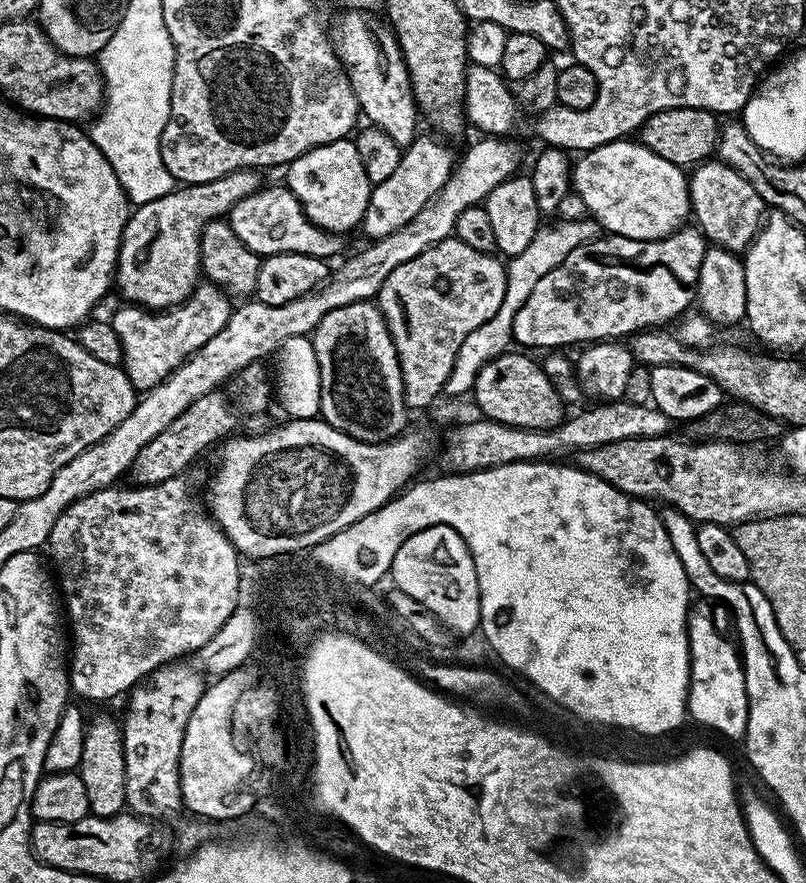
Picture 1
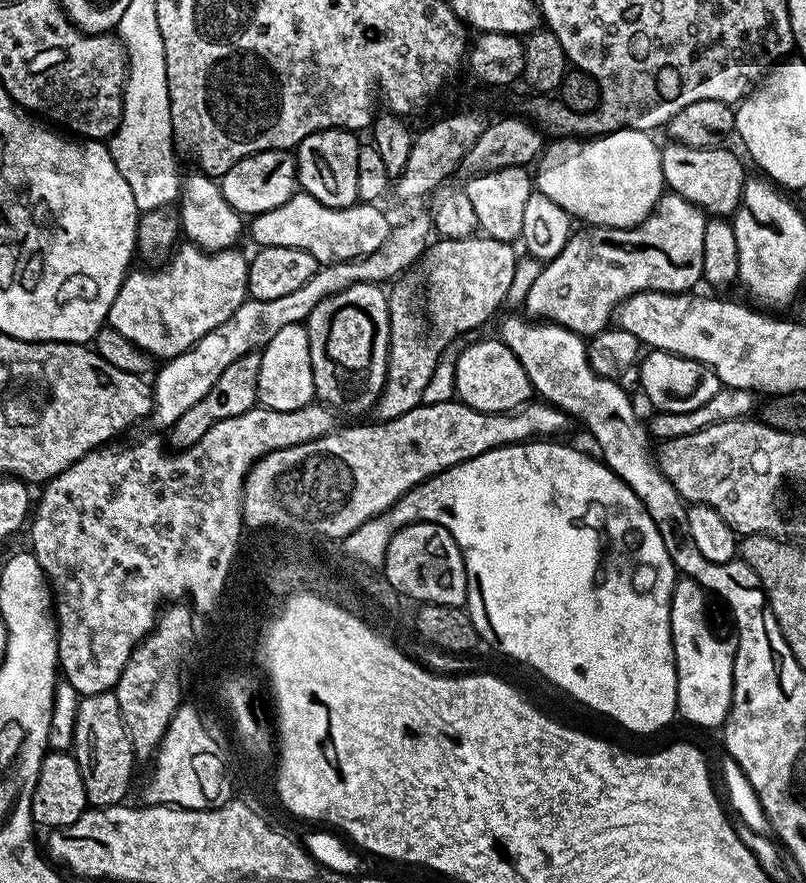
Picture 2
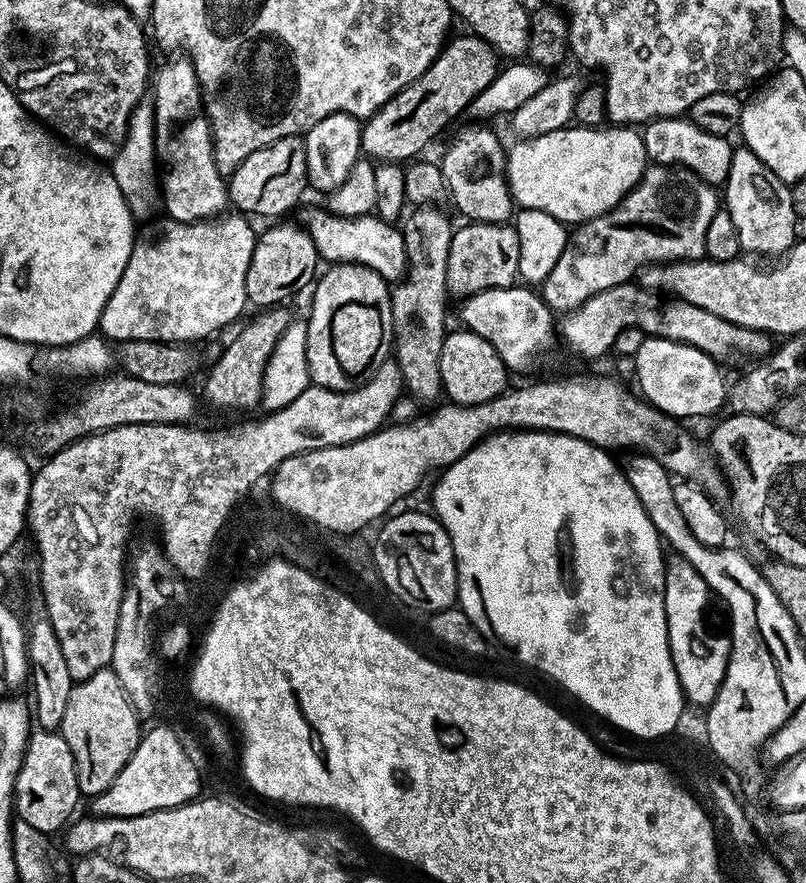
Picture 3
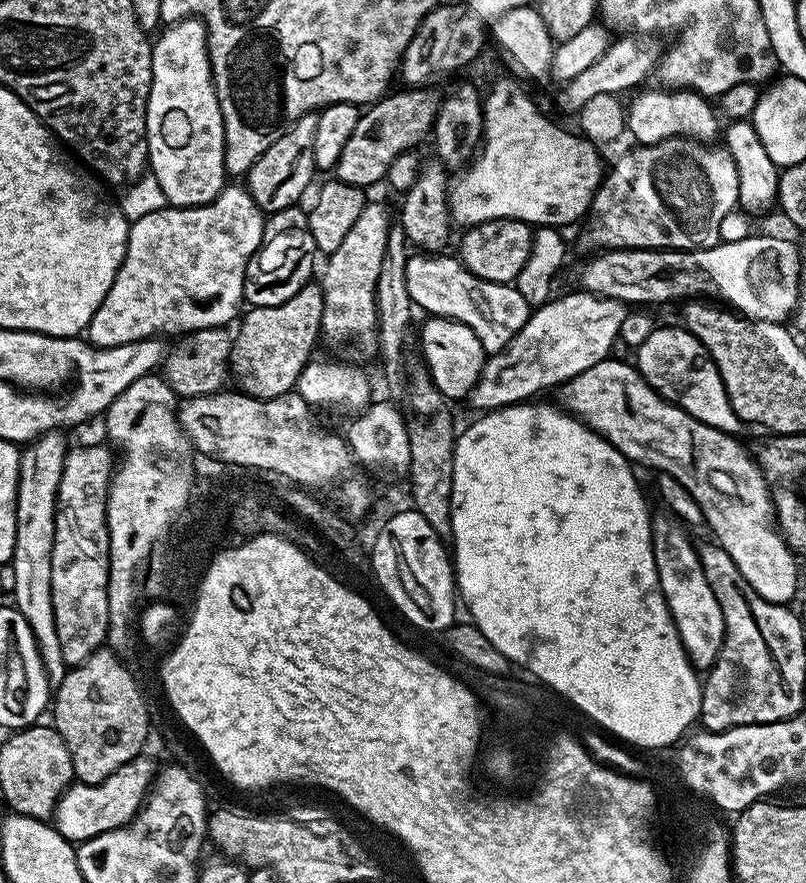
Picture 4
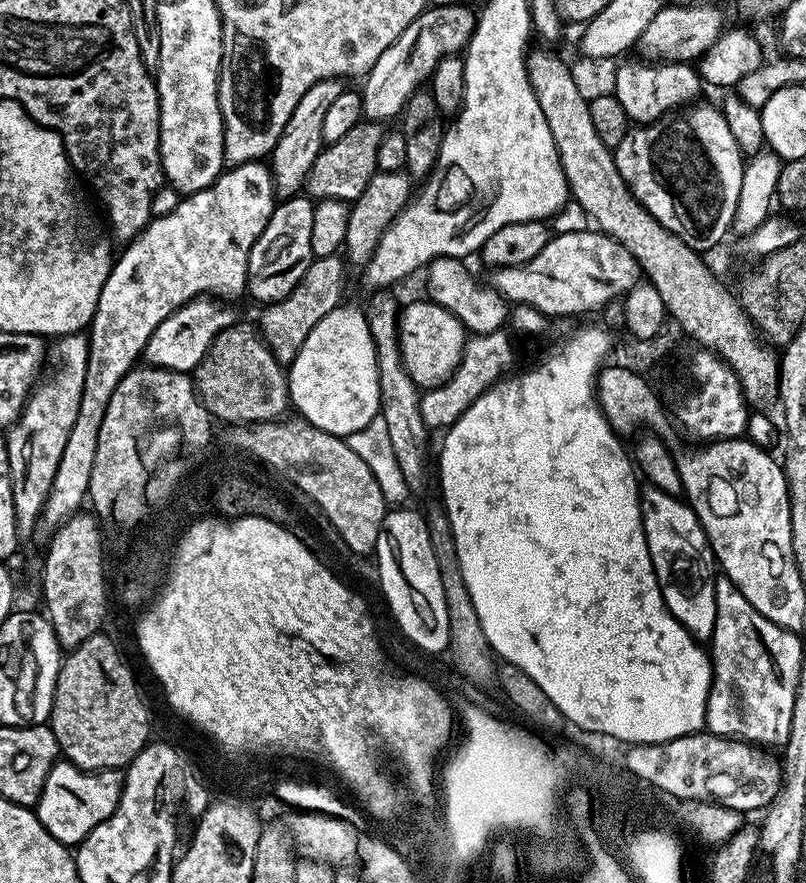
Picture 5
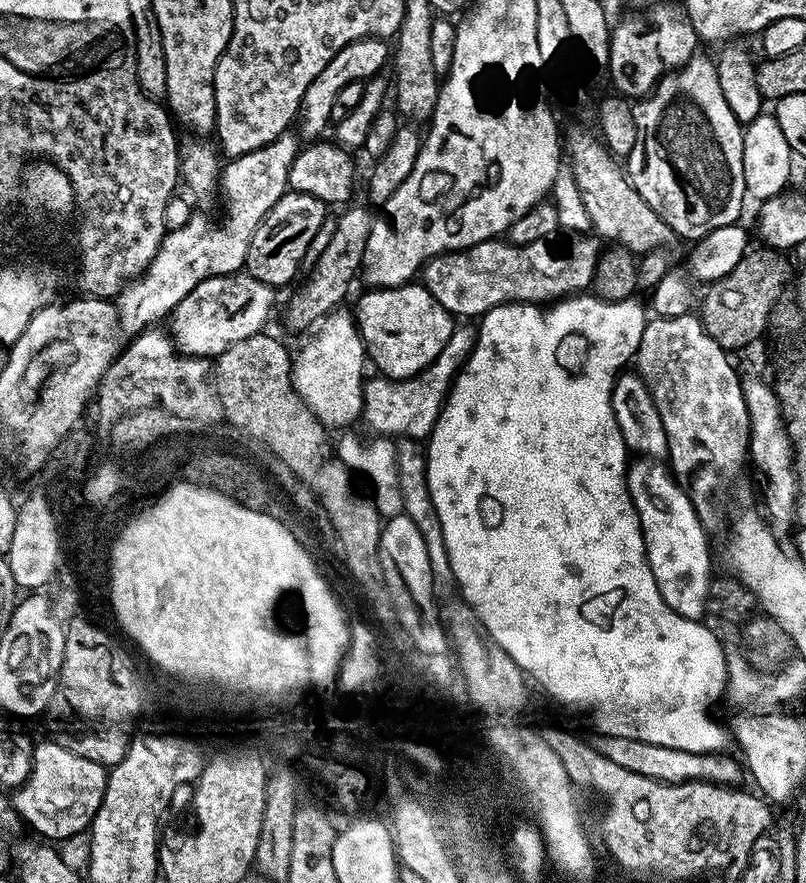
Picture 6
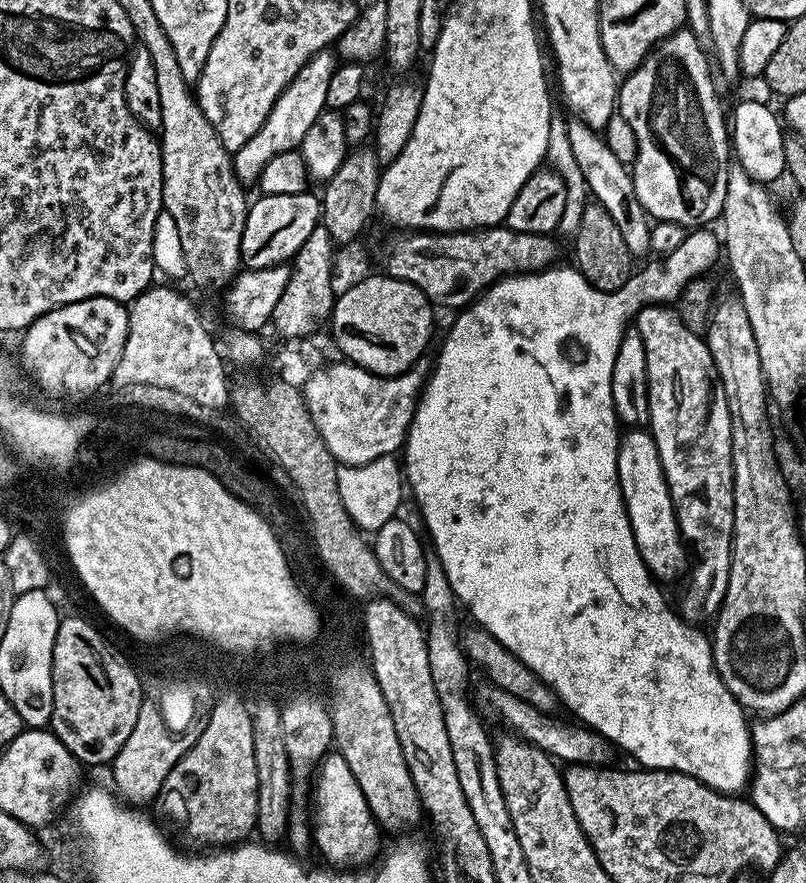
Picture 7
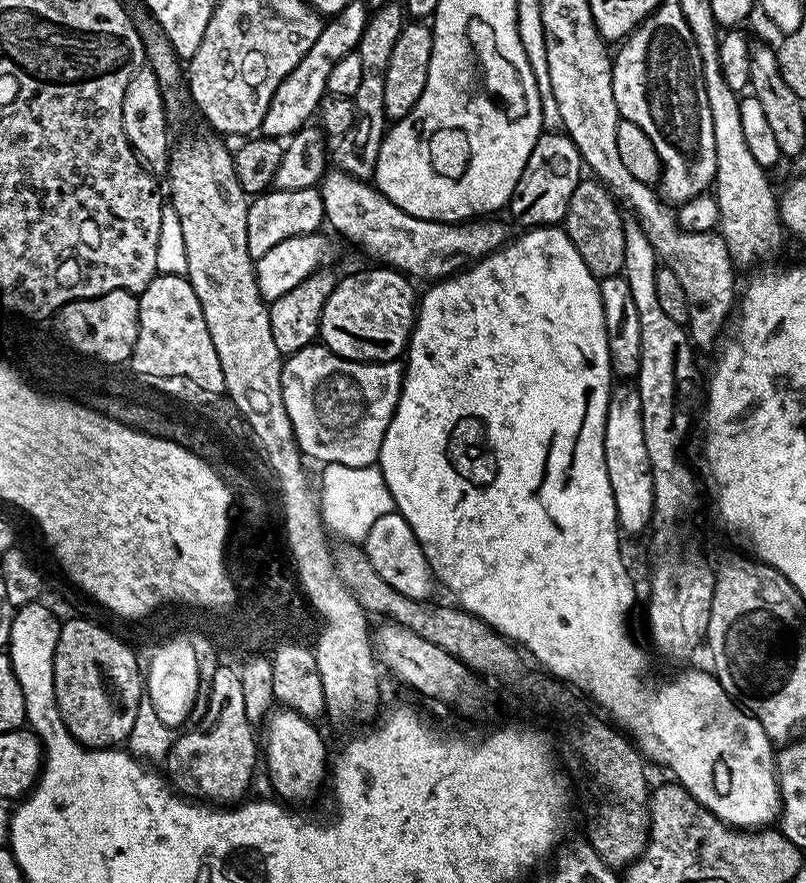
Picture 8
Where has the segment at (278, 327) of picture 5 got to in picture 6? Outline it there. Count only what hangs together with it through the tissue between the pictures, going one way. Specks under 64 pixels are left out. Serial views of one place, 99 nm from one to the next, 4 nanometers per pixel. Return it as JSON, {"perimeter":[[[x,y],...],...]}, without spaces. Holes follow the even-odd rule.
{"perimeter":[[[353,203],[345,207],[340,217],[335,217],[332,237],[326,242],[326,250],[314,261],[308,281],[288,300],[288,313],[284,324],[288,328],[308,328],[312,323],[323,321],[348,296],[348,283],[357,279],[364,262],[364,251],[368,235],[372,229],[373,213],[368,213],[362,205]]]}

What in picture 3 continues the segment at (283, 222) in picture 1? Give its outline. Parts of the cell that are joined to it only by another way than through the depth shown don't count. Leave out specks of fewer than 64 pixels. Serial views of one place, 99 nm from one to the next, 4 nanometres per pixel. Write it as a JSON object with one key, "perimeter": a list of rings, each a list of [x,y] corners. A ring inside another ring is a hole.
{"perimeter":[[[323,207],[320,208],[305,214],[302,228],[314,242],[317,257],[321,261],[328,260],[327,262],[332,264],[361,264],[367,268],[373,268],[383,280],[389,282],[399,282],[404,279],[408,270],[408,259],[404,249],[404,233],[396,224],[387,224],[375,214],[354,217],[336,216],[333,212],[329,212]]]}

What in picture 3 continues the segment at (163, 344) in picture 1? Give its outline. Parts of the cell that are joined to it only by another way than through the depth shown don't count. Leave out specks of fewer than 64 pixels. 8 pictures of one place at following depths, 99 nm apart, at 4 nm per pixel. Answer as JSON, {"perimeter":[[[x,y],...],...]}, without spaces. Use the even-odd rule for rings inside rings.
{"perimeter":[[[228,215],[213,220],[196,220],[193,224],[163,218],[157,224],[144,226],[149,228],[141,227],[132,246],[130,262],[126,262],[126,270],[122,270],[122,278],[118,278],[114,294],[110,294],[102,310],[99,331],[112,342],[165,340],[167,344],[174,344],[204,340],[211,332],[234,323],[248,304],[246,270],[254,254],[258,232],[252,229],[247,215]]]}

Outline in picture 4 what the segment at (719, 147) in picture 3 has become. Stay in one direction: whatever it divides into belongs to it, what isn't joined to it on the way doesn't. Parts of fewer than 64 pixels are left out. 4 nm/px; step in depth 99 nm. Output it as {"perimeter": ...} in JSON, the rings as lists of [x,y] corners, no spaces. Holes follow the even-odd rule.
{"perimeter":[[[655,86],[649,92],[640,90],[631,97],[632,105],[627,105],[627,131],[632,134],[637,145],[657,144],[671,136],[686,136],[690,140],[712,142],[721,135],[722,124],[716,121],[718,112],[710,105],[709,97],[691,90],[665,90]]]}

